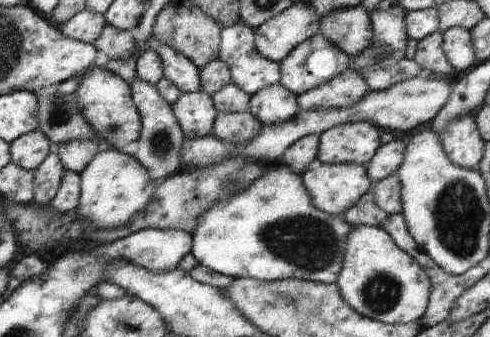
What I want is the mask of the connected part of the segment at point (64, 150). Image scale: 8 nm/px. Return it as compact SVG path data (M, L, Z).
M74 139L53 148L66 170L82 173L86 166L102 151L95 140Z

